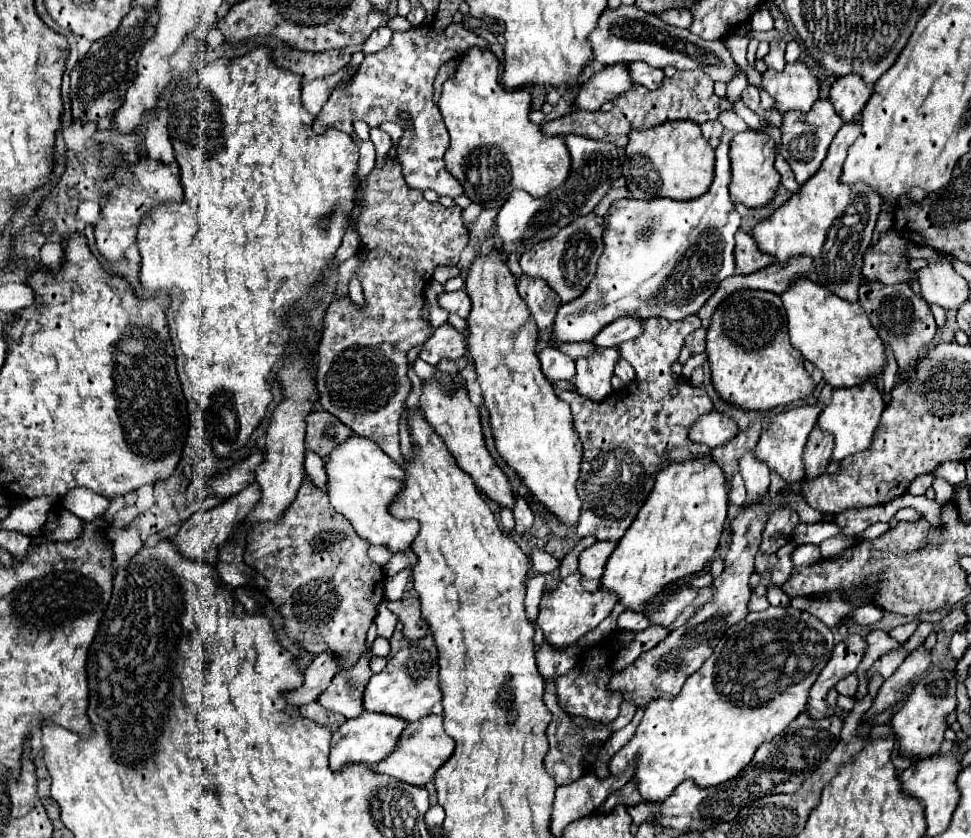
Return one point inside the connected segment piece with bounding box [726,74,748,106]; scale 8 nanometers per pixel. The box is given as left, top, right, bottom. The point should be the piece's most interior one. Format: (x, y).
(735, 88)

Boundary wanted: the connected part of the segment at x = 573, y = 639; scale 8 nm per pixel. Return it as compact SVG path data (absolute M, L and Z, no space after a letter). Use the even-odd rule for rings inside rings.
M570 574L564 578L556 590L544 592L540 600L540 612L536 618L536 624L544 632L544 640L554 646L556 650L566 650L574 646L586 632L594 630L598 624L603 621L613 610L614 605L618 603L618 596L614 592L599 589L595 592L586 592L580 586L580 574ZM588 620L588 624L586 624Z

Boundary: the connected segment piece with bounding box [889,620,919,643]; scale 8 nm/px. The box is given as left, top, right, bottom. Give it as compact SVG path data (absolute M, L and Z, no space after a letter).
M918 620L898 626L889 632L897 642L904 643L914 633L919 624Z

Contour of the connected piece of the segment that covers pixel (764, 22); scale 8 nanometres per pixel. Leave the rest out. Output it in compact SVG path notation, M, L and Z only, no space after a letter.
M766 8L759 9L751 17L751 27L756 31L769 31L774 28L774 20Z

